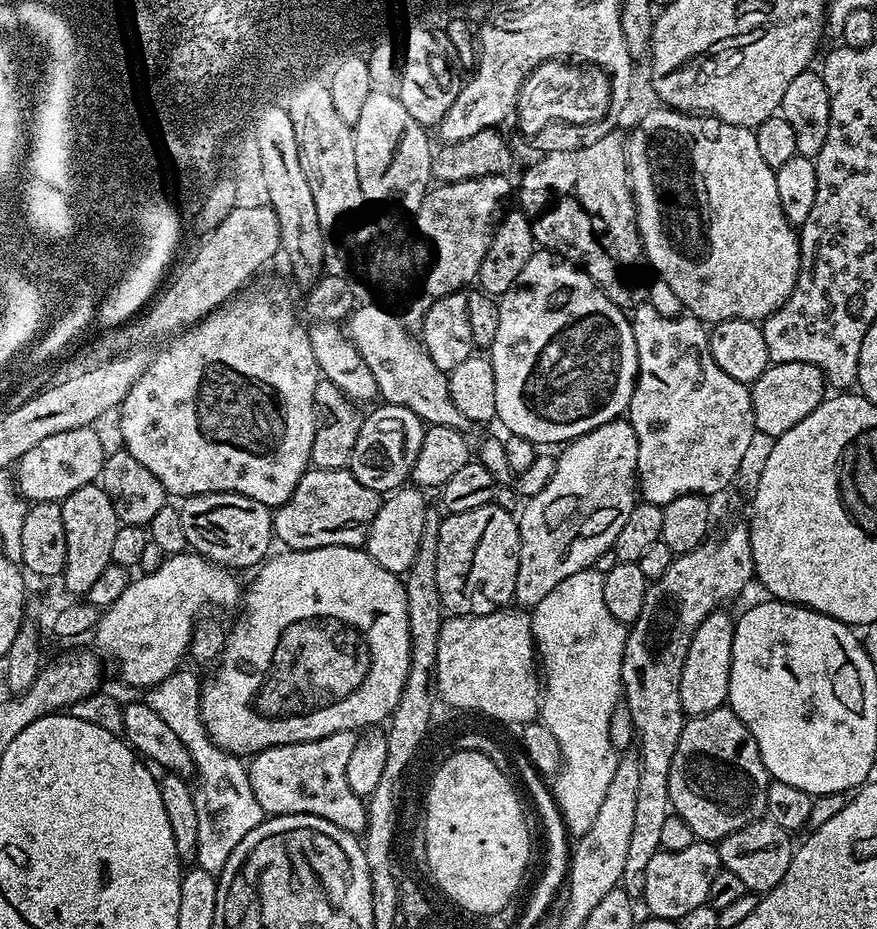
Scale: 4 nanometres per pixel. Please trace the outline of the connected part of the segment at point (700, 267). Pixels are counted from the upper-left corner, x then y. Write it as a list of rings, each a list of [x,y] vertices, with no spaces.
[[[656,106],[653,112],[648,112],[636,124],[636,129],[632,133],[627,133],[626,147],[628,150],[628,185],[632,188],[632,200],[636,204],[636,225],[640,231],[640,241],[644,247],[644,259],[647,267],[652,268],[658,275],[664,279],[664,284],[685,304],[687,311],[691,315],[697,316],[703,320],[705,325],[711,326],[722,322],[723,320],[754,320],[763,322],[767,320],[770,314],[774,314],[786,302],[786,298],[790,298],[790,294],[794,290],[794,286],[798,282],[798,274],[800,273],[800,238],[797,229],[786,218],[786,214],[782,214],[782,202],[778,202],[778,182],[776,181],[776,173],[771,166],[762,159],[762,153],[758,150],[758,138],[755,131],[751,128],[743,128],[742,126],[734,126],[730,122],[722,122],[717,116],[705,116],[703,114],[693,114],[690,112],[678,112],[675,108],[667,106]]]

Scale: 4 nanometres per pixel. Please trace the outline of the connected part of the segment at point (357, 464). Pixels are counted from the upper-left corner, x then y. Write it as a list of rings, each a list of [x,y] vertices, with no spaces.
[[[377,403],[372,413],[367,413],[362,422],[362,430],[358,430],[358,442],[354,442],[354,450],[350,454],[348,468],[362,482],[362,486],[370,486],[370,490],[381,494],[391,494],[397,488],[405,487],[409,479],[414,461],[418,459],[418,450],[422,450],[425,423],[414,414],[414,410],[406,410],[406,406]]]

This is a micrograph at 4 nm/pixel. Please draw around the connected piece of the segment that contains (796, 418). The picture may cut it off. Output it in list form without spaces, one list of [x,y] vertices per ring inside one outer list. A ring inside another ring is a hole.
[[[806,362],[769,363],[768,369],[750,386],[757,433],[761,437],[775,438],[798,426],[806,414],[810,414],[824,401],[824,388],[826,389],[824,375],[816,366]]]

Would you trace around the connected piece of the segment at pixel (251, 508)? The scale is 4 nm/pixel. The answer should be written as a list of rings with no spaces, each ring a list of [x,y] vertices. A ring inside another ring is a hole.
[[[207,492],[183,497],[178,507],[188,548],[211,560],[212,563],[219,564],[221,568],[255,569],[263,564],[273,551],[273,509],[267,508],[262,502],[254,502],[254,498],[246,498],[233,492]]]

